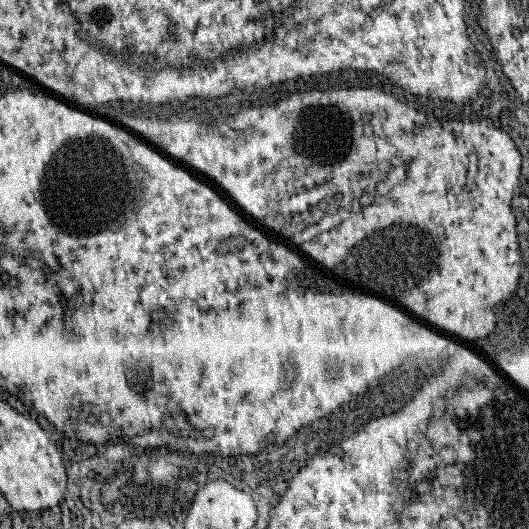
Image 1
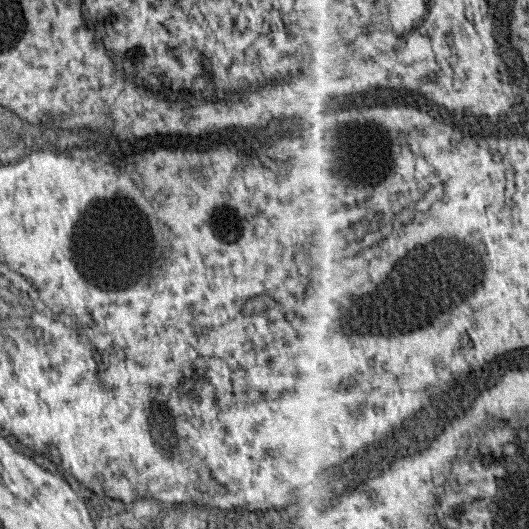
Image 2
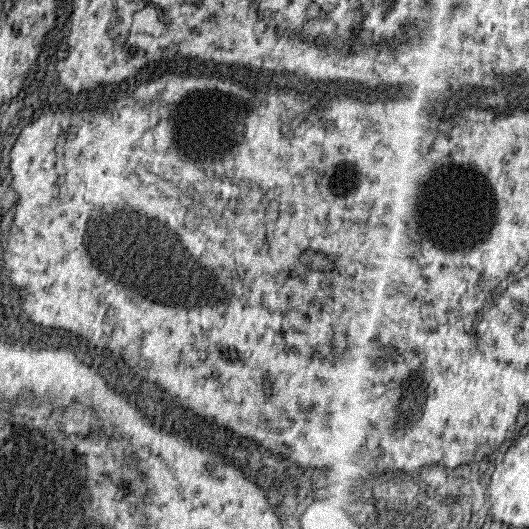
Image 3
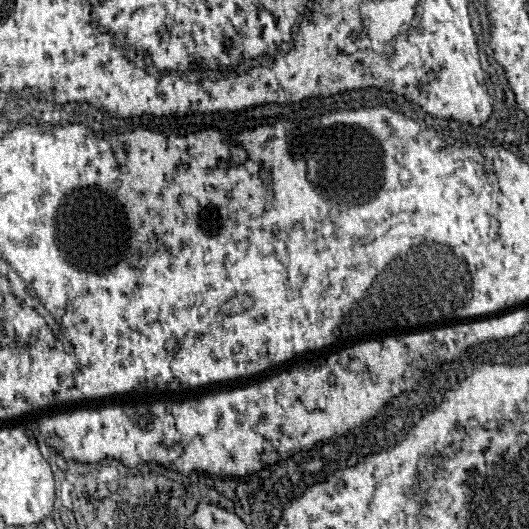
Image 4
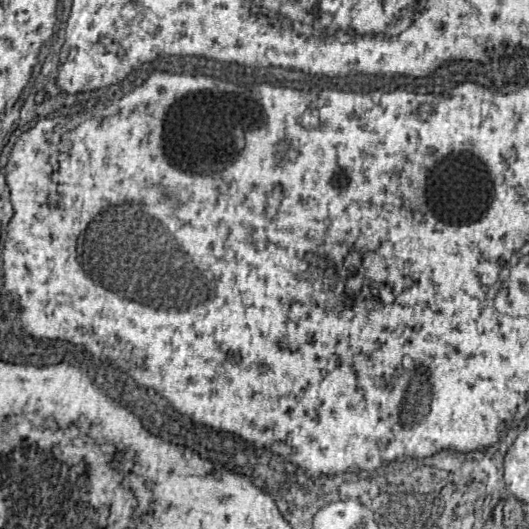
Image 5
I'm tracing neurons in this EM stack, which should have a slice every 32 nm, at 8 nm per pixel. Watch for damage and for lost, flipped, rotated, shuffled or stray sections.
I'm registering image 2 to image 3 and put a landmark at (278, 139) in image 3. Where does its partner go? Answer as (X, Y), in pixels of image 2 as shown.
(291, 182)

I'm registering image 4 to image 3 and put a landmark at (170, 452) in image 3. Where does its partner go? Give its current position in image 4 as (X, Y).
(378, 469)

